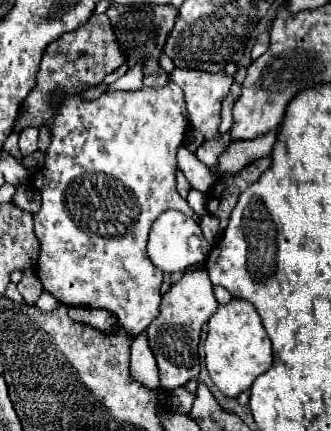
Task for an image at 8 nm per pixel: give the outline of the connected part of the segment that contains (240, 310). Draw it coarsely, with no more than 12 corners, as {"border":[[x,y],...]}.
{"border":[[239,298],[207,322],[205,360],[229,398],[273,364],[257,308]]}

